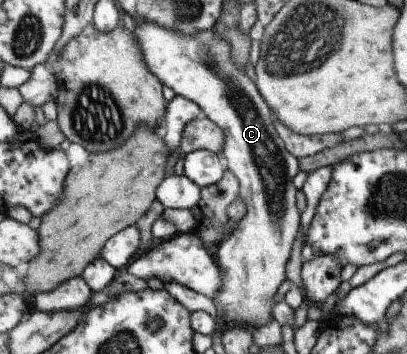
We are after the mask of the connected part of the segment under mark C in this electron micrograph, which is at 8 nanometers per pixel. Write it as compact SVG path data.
M151 22L140 23L135 25L130 25L134 33L134 38L137 40L138 46L141 48L141 53L146 63L146 66L149 68L149 71L162 83L173 90L174 95L180 95L185 99L193 101L195 105L198 105L198 108L201 111L201 115L205 116L208 120L211 120L220 130L224 131L224 143L222 150L223 157L225 157L227 169L237 178L238 181L238 197L241 198L246 203L246 212L245 215L238 221L237 227L217 244L217 250L215 251L213 258L215 259L215 265L218 267L218 274L220 277L220 282L217 288L217 293L212 299L213 304L216 307L216 313L218 314L217 321L220 322L221 327L229 327L237 323L237 325L245 326L249 331L261 327L272 320L271 317L271 307L275 303L273 297L279 289L279 285L283 283L285 278L285 263L289 259L289 251L291 251L291 243L295 241L295 235L297 235L297 229L299 229L299 213L295 208L295 192L297 191L291 182L292 177L300 170L299 161L295 159L295 156L292 156L284 147L281 141L281 138L277 135L275 128L272 124L271 111L269 106L265 103L265 100L259 95L257 88L253 82L253 78L250 73L242 72L238 66L230 60L229 50L230 45L227 45L227 42L222 39L222 36L219 36L215 31L214 27L211 30L205 30L200 32L195 32L190 36L184 36L180 33L174 32L172 29L163 28L157 24L152 24Z

